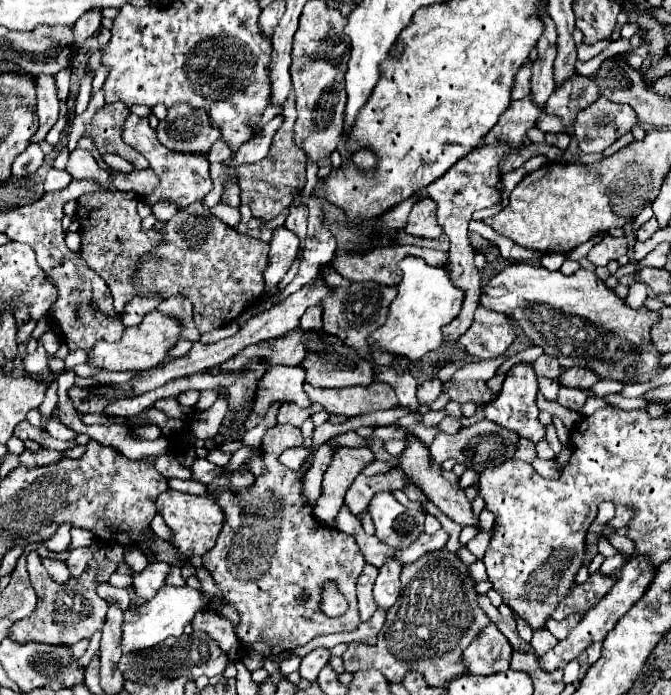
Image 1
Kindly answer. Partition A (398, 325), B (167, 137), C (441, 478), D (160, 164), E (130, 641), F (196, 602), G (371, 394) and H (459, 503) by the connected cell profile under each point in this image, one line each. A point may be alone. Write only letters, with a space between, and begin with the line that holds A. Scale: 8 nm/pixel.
A
B
C H
D
E F
G

